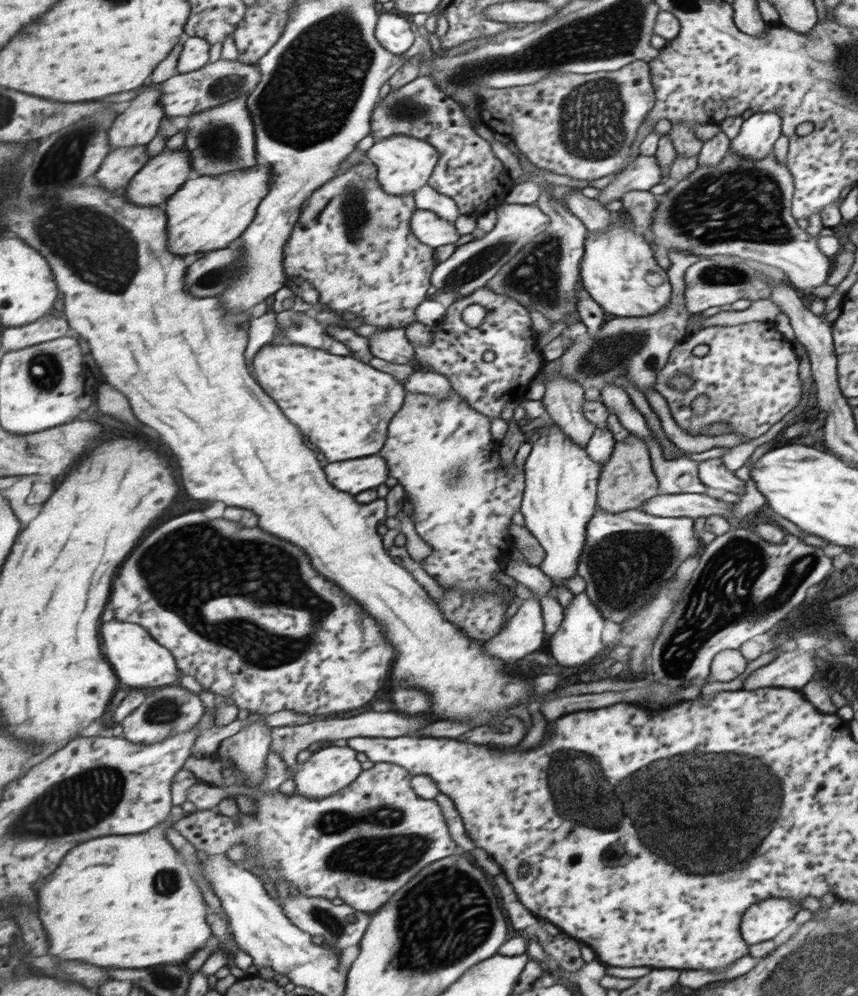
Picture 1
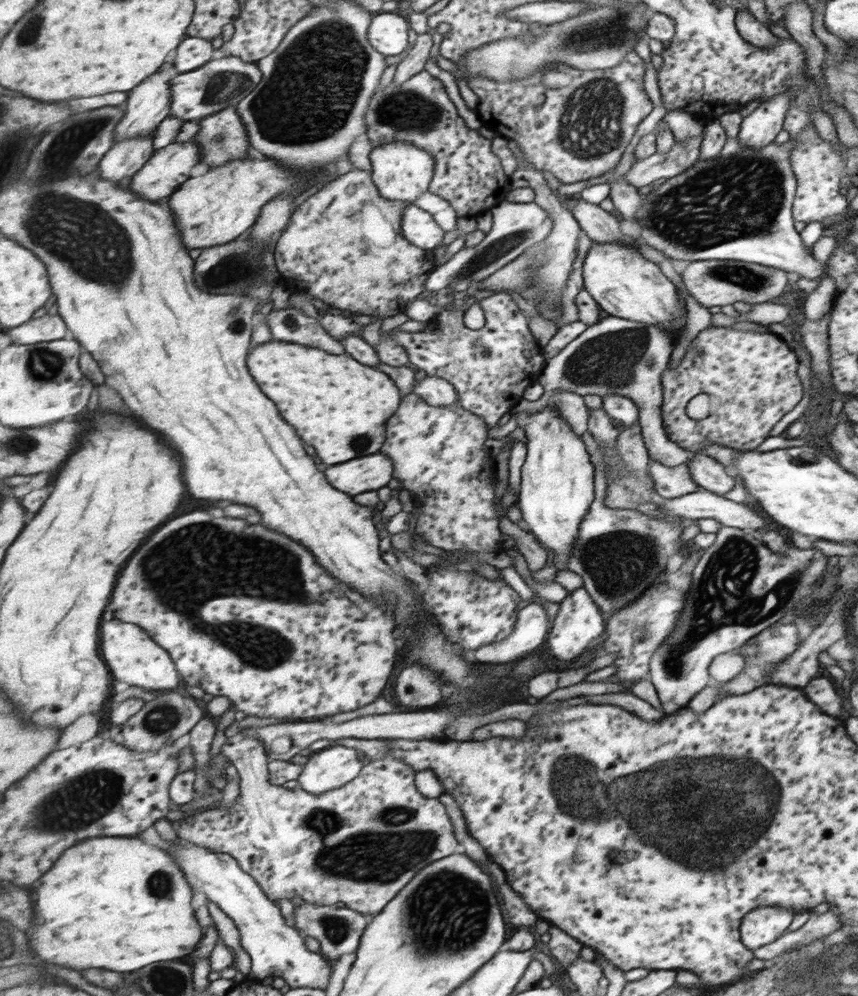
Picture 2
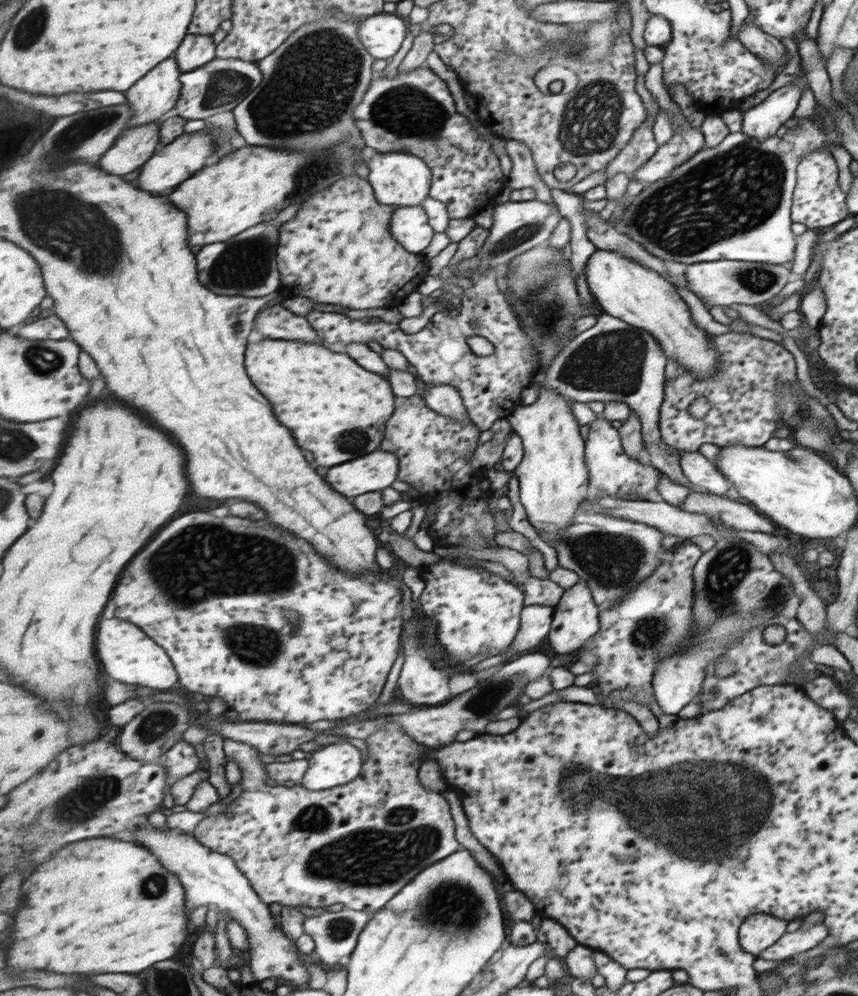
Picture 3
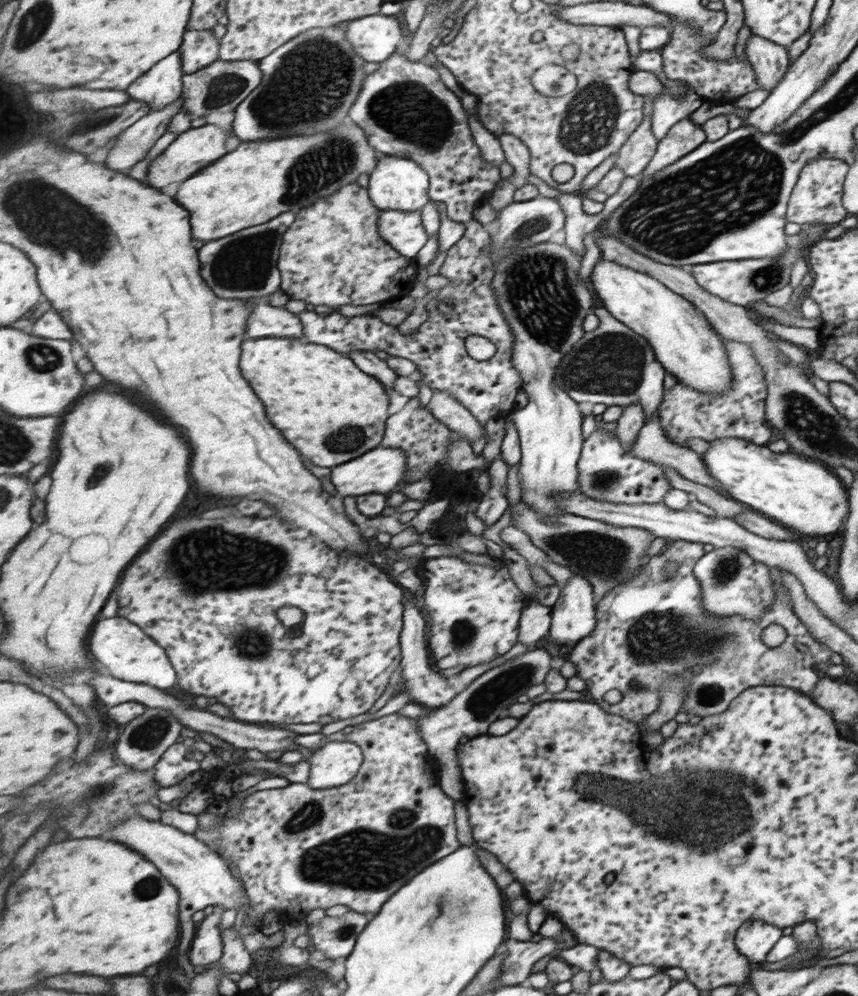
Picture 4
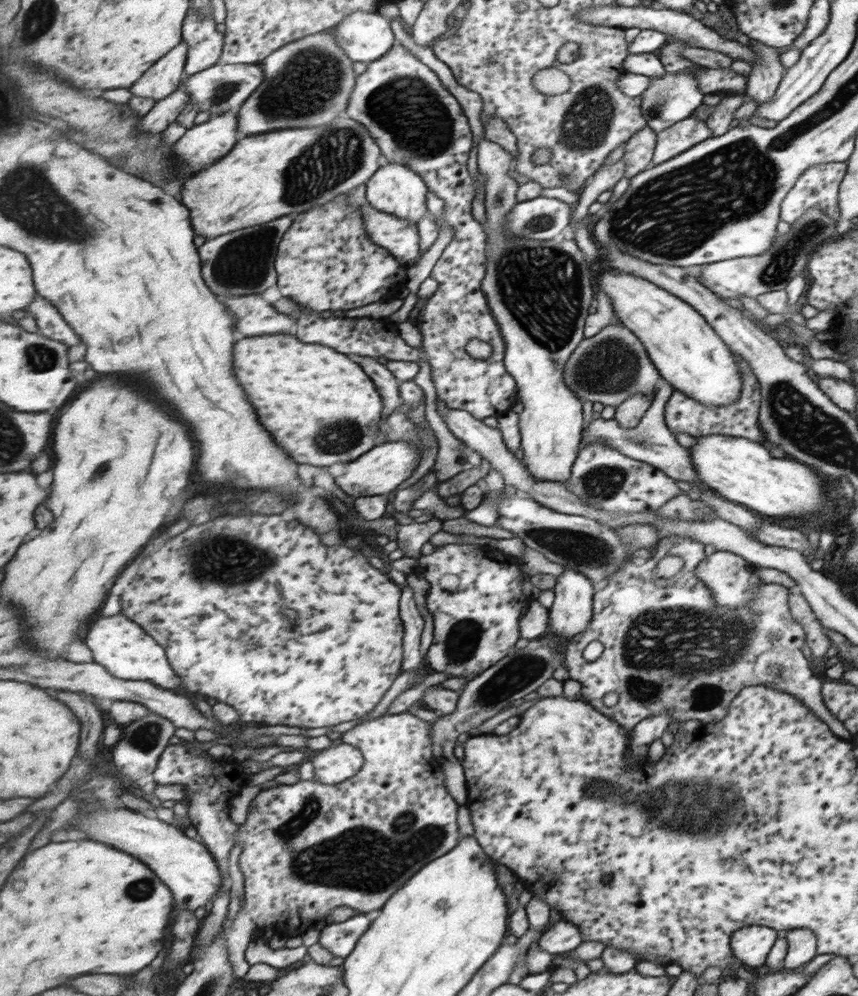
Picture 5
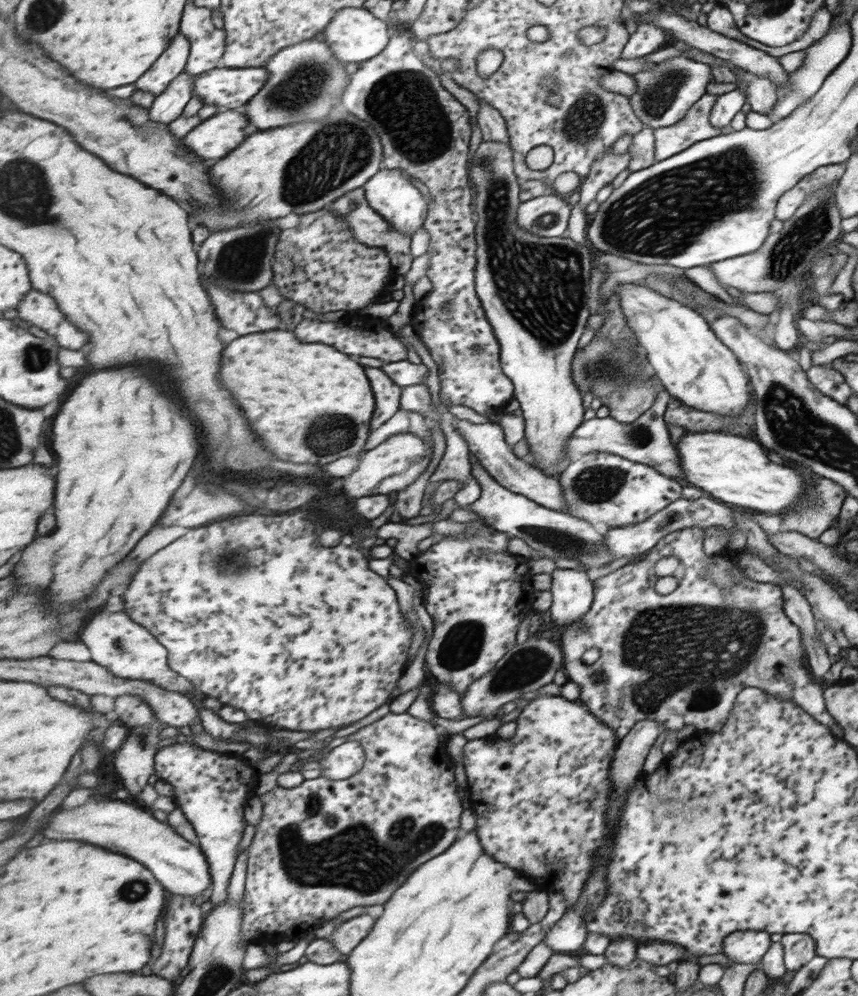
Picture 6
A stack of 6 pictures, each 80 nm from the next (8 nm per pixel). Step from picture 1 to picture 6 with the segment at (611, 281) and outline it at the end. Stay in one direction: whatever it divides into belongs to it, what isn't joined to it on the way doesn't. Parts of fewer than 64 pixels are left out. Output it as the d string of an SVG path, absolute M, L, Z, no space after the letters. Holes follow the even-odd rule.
M621 283L613 291L618 296L619 306L624 314L628 327L632 330L638 345L646 354L648 368L657 376L659 382L671 398L681 400L689 408L702 412L715 413L720 416L742 414L753 395L749 386L749 378L738 357L730 351L717 337L709 322L681 301L668 299L659 295L649 285L638 283Z

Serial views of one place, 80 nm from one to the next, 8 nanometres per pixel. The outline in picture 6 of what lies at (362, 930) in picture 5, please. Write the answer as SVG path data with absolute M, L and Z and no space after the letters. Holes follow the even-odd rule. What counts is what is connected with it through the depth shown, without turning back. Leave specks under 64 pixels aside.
M363 913L335 928L327 940L331 940L335 944L334 947L339 949L342 954L349 955L359 947L359 944L363 943L363 940L367 939L376 923L377 920L373 916Z

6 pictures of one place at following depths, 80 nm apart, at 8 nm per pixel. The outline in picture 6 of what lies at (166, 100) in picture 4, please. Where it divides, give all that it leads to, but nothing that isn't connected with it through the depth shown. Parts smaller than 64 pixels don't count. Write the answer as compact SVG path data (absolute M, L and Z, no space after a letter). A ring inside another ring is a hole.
M179 31L179 34L174 36L173 43L159 58L159 64L155 64L155 68L151 68L151 72L147 72L143 80L139 80L137 88L153 92L157 97L162 95L164 90L171 86L171 82L186 70L190 50L190 40Z

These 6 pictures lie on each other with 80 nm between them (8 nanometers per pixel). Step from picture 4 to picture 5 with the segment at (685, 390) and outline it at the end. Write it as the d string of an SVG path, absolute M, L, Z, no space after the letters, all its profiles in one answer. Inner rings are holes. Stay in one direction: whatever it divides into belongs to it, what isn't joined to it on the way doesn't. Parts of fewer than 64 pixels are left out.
M735 355L735 362L742 378L742 388L740 388L740 396L734 400L734 403L727 406L701 404L682 392L674 390L665 406L665 424L671 433L687 434L693 438L717 434L745 438L757 444L765 442L765 435L763 435L761 426L758 425L758 412L761 410L761 392L758 389L760 385L745 360Z

